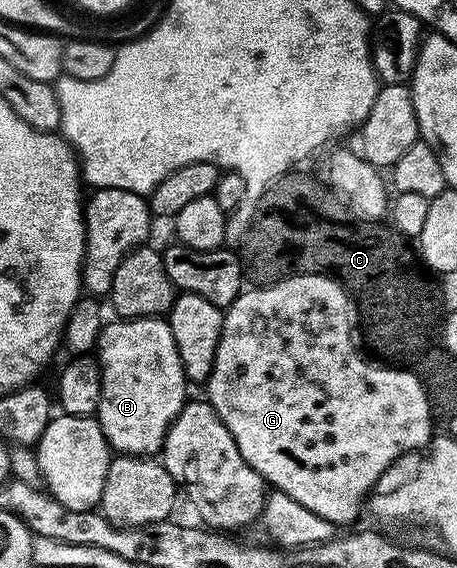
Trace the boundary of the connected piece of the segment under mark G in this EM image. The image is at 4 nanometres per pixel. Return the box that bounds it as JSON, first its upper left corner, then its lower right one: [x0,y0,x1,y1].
[204,273,432,527]

